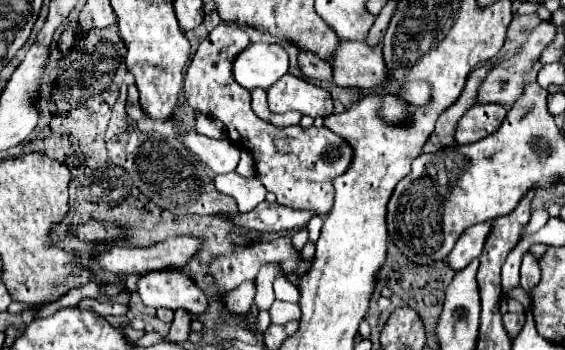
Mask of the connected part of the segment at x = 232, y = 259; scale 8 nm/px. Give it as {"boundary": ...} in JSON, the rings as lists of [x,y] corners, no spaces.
{"boundary":[[[280,236],[280,238],[272,240],[272,242],[254,242],[254,244],[244,244],[244,246],[242,244],[232,246],[232,252],[212,258],[210,276],[218,282],[218,288],[222,292],[228,292],[230,288],[240,286],[246,280],[254,282],[262,264],[276,264],[284,276],[292,276],[294,274],[298,278],[302,278],[312,268],[312,260],[304,260],[302,258],[300,250],[294,248],[292,238],[290,236]]]}

